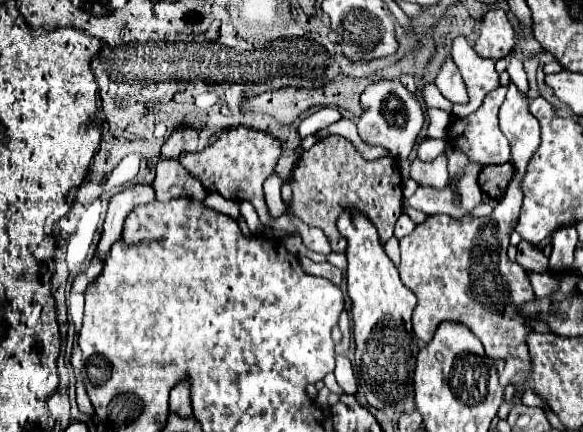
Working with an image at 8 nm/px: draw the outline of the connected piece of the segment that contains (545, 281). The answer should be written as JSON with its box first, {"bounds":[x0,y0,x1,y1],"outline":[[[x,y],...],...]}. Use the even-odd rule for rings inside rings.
{"bounds":[528,271,554,297],"outline":[[[528,271],[528,279],[532,283],[536,297],[544,297],[544,295],[550,295],[550,291],[554,291],[554,277],[550,273]]]}

